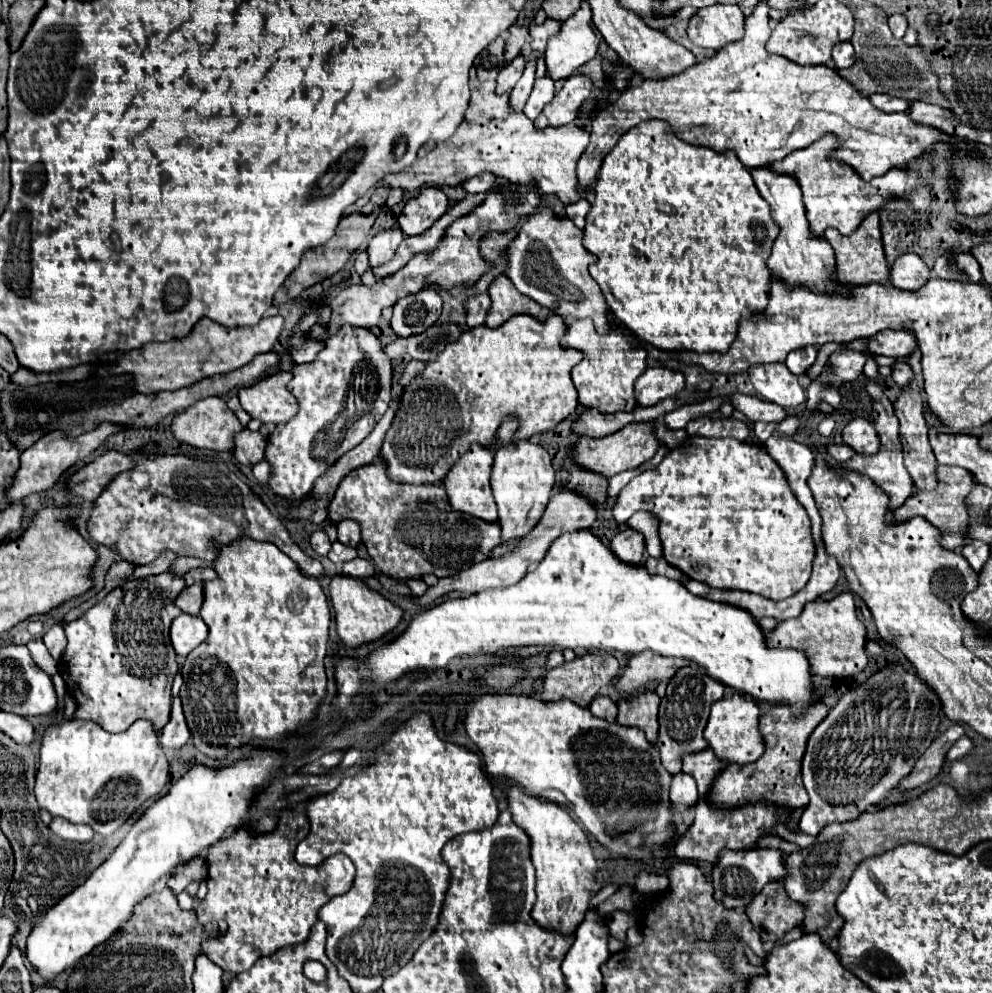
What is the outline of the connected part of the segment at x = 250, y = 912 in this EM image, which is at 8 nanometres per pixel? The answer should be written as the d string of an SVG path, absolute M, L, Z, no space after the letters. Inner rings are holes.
M286 810L282 812L280 824L272 834L256 836L248 828L238 828L232 836L210 846L208 894L198 904L196 914L202 924L214 922L214 920L224 920L228 924L228 930L224 936L220 936L218 940L204 942L206 956L214 964L218 964L224 972L236 976L240 972L250 970L254 962L262 956L272 956L276 950L292 946L292 944L304 944L310 936L312 926L318 922L318 908L322 908L322 904L326 904L330 898L338 894L346 894L350 890L356 870L345 854L335 854L318 867L300 866L294 860L294 850L298 842L308 836L308 830L310 830L310 822L306 814L300 814L296 810Z

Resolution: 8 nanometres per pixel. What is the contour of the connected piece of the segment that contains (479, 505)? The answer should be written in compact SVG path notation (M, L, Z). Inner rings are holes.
M472 444L468 448L468 452L450 468L448 476L444 478L444 488L446 488L446 494L448 494L450 506L456 512L464 512L464 514L476 516L476 518L480 518L484 522L496 522L498 520L496 502L494 502L492 488L490 488L492 462L494 462L492 450L486 450L480 444Z

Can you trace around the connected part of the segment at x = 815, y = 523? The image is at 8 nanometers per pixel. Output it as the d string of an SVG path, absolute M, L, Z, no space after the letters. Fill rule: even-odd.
M770 436L764 442L766 452L780 464L780 468L786 472L788 482L792 490L796 492L796 498L806 508L810 520L812 520L812 536L818 544L822 540L822 518L818 514L818 508L814 504L812 492L806 484L812 468L814 468L814 454L808 446L794 442L790 436Z

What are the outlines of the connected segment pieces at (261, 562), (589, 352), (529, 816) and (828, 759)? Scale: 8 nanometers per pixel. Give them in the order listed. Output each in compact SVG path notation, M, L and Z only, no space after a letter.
M242 538L236 544L224 546L220 556L216 558L216 580L204 582L204 604L200 610L200 618L206 622L210 628L208 640L200 644L196 650L192 650L186 656L186 662L182 666L182 676L184 684L180 690L182 706L184 706L184 716L188 722L188 728L192 732L192 742L198 750L202 750L204 744L212 746L228 746L228 748L240 748L248 746L250 740L260 738L260 740L284 740L290 734L306 734L306 726L316 720L316 712L320 704L324 702L326 696L326 670L324 670L324 656L326 656L326 642L328 642L328 624L330 624L330 608L328 600L314 578L306 578L300 574L298 566L278 550L278 546L270 542L256 542L250 538Z
M610 312L610 332L606 336L596 334L592 320L566 320L566 334L560 344L564 348L576 348L584 352L580 364L572 368L572 382L578 390L578 402L596 408L602 414L630 412L636 408L634 400L634 382L646 370L646 348L634 338L634 334L618 322Z
M504 786L502 790L508 800L508 810L510 814L514 814L514 824L526 830L532 844L530 854L532 864L536 868L536 896L538 896L532 908L532 918L542 928L572 934L584 920L588 900L602 888L598 862L590 848L588 836L564 808L528 796L516 786Z
M888 664L866 682L842 694L808 740L802 760L802 778L810 794L810 804L802 812L800 830L816 836L824 826L832 822L856 820L868 806L884 800L892 788L896 788L896 784L910 774L920 754L924 754L932 744L940 726L940 710L942 702L938 700L938 694L920 676L916 676L912 668L902 664Z

